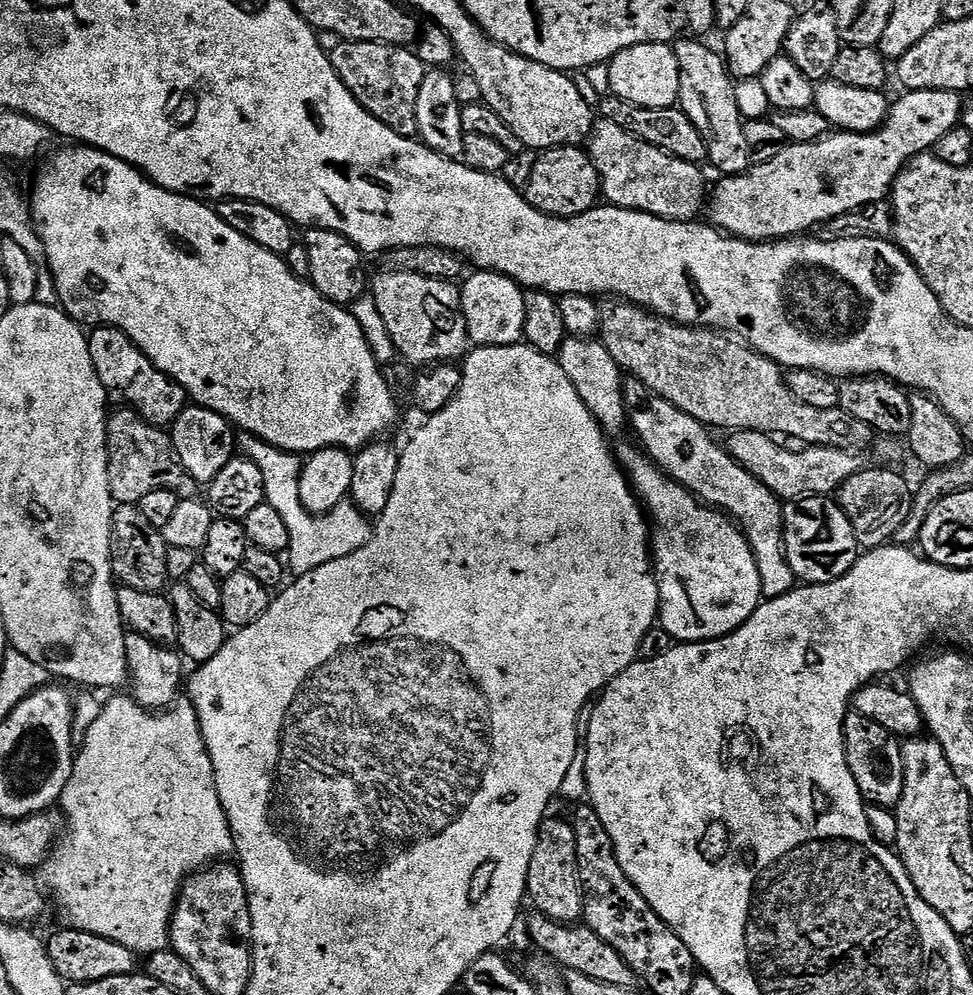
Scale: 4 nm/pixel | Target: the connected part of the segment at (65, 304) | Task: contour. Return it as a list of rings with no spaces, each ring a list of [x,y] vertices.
[[[68,147],[72,148],[62,149],[41,170],[40,177],[36,180],[34,220],[35,223],[40,223],[40,236],[44,239],[48,268],[56,279],[57,290],[60,291],[59,303],[73,320],[88,326],[121,328],[137,347],[147,353],[157,368],[167,372],[184,387],[184,391],[199,407],[222,414],[241,433],[248,432],[244,434],[265,440],[267,444],[280,448],[283,452],[313,454],[323,448],[359,450],[383,437],[380,435],[396,420],[396,396],[392,393],[387,378],[380,373],[382,365],[372,353],[367,334],[347,307],[327,300],[305,277],[296,276],[292,272],[283,255],[266,250],[258,246],[258,242],[242,235],[220,217],[215,207],[209,206],[203,199],[162,188],[149,180],[135,164],[127,164],[122,158],[100,148]]]

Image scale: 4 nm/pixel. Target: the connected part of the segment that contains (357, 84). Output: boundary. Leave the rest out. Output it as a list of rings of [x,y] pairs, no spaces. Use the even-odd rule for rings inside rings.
[[[382,41],[341,42],[331,53],[332,64],[357,102],[378,122],[403,136],[418,133],[418,94],[426,75],[425,64],[411,47]]]

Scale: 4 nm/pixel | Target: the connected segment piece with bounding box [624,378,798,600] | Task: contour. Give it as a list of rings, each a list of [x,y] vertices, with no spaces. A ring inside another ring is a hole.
[[[635,378],[625,379],[624,406],[630,417],[630,428],[636,431],[636,436],[641,440],[643,451],[652,463],[659,466],[662,471],[677,480],[680,485],[703,503],[727,514],[742,529],[758,566],[760,579],[760,594],[764,600],[782,598],[793,588],[798,581],[790,562],[784,553],[784,504],[763,482],[754,478],[735,458],[728,453],[727,447],[715,440],[708,425],[703,424],[690,414],[686,414],[678,406],[674,406],[657,392],[651,392],[641,380]]]

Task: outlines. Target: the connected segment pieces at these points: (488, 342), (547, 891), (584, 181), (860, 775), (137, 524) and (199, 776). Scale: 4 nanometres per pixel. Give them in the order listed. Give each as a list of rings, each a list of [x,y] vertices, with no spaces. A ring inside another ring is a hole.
[[[476,270],[473,273],[472,277],[469,275],[463,281],[460,288],[460,305],[466,318],[469,341],[482,348],[521,343],[526,326],[525,289],[501,272]]]
[[[571,830],[541,831],[528,871],[527,895],[536,903],[535,911],[541,916],[549,916],[551,920],[576,924],[583,917],[586,899],[584,878],[578,862],[578,838],[574,838]]]
[[[564,144],[561,148],[545,148],[536,157],[526,195],[539,212],[547,212],[549,216],[577,216],[597,207],[602,196],[600,175],[583,147]]]
[[[855,710],[849,711],[844,720],[844,749],[848,755],[848,765],[858,782],[858,790],[869,805],[895,809],[903,796],[904,758],[902,744],[886,726],[870,722]]]
[[[121,504],[117,507],[116,517],[112,520],[112,559],[114,571],[123,587],[137,588],[143,592],[163,593],[170,584],[168,549],[163,531],[139,506]]]
[[[131,695],[116,696],[109,704],[105,703],[101,707],[97,720],[87,725],[88,733],[84,736],[84,744],[82,740],[82,747],[77,751],[72,777],[58,801],[66,821],[66,838],[61,839],[58,846],[52,849],[52,854],[46,861],[49,884],[47,887],[50,892],[52,887],[51,895],[54,898],[56,895],[57,900],[64,907],[67,923],[80,932],[110,938],[137,954],[151,954],[169,947],[173,938],[173,916],[176,913],[177,901],[185,880],[195,872],[223,861],[228,858],[228,855],[231,857],[234,852],[232,827],[228,824],[228,815],[220,797],[219,786],[216,784],[216,770],[212,765],[212,755],[208,752],[204,731],[200,726],[200,716],[191,706],[180,707],[149,711],[141,704],[137,704]]]

